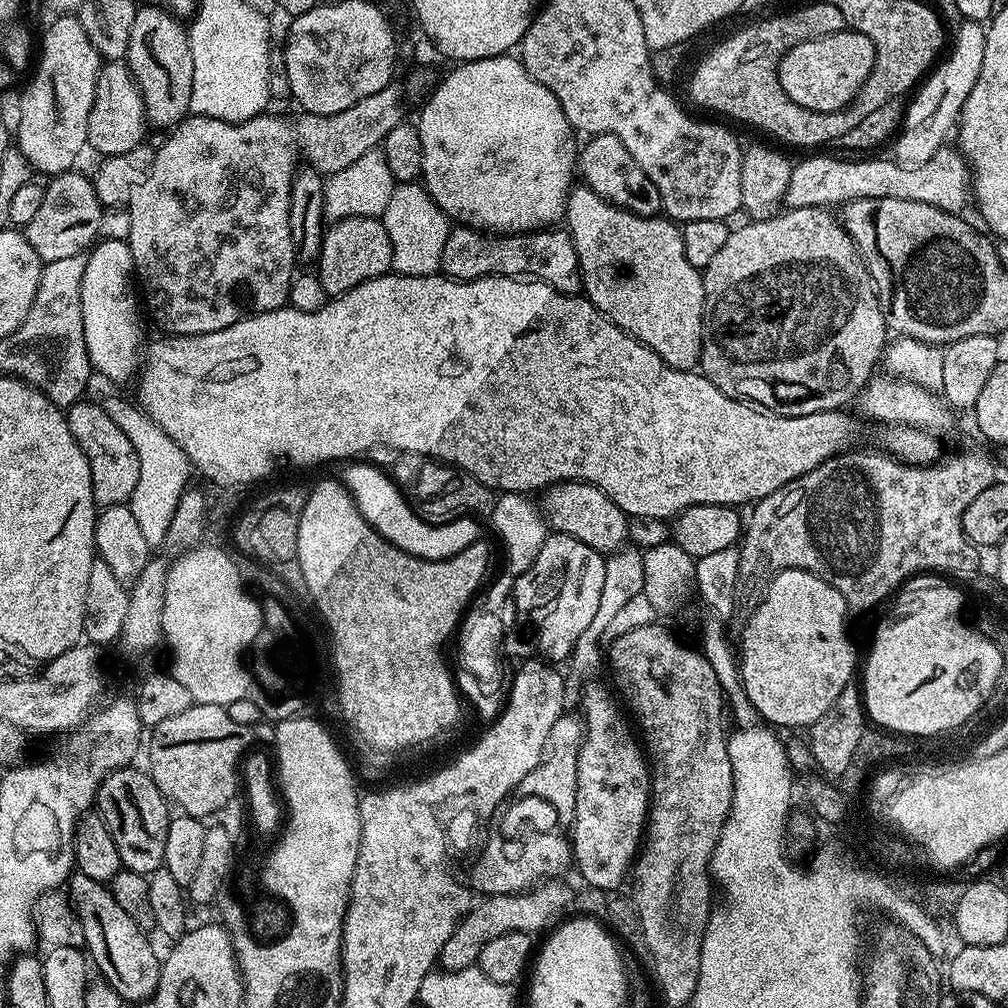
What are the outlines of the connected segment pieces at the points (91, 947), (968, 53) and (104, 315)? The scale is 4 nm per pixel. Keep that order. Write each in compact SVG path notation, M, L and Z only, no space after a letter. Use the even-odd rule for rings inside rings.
M76 872L66 881L66 895L76 909L84 931L84 948L91 963L125 1002L149 1000L158 986L161 957L152 949L149 933L143 932L114 902L111 891L94 878ZM96 963L96 964L95 964Z
M964 20L955 32L956 41L953 42L952 49L951 44L947 49L948 57L946 52L907 101L904 123L900 125L899 133L894 140L895 159L907 168L922 166L922 162L934 158L936 151L945 147L947 140L944 139L947 138L948 131L951 128L953 131L957 127L966 98L970 98L970 90L974 90L974 82L978 82L982 58L986 58L985 25L978 21Z
M101 239L87 253L84 262L80 301L86 350L93 369L116 384L124 384L128 379L131 381L137 375L142 360L140 339L144 336L144 328L140 325L142 304L134 283L135 270L127 239Z

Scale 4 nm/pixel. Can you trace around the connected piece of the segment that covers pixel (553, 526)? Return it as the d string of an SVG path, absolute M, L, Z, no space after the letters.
M565 480L562 484L551 484L549 488L543 489L540 498L538 507L543 512L544 519L553 533L578 538L582 542L586 542L586 546L590 546L595 552L601 554L611 554L625 547L624 539L628 536L630 518L598 486L581 480Z

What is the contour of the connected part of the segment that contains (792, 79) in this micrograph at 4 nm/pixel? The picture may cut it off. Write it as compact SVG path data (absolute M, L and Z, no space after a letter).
M845 30L794 44L780 59L776 73L782 90L786 90L798 106L806 106L806 110L837 112L855 98L873 66L874 42L870 42L866 34Z

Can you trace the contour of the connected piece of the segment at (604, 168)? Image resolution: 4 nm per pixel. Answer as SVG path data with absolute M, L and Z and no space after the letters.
M597 132L585 140L588 141L585 144L583 141L578 152L578 172L584 175L583 183L594 190L594 194L639 216L655 216L661 211L658 189L646 178L646 170L634 162L630 150L622 146L620 139L614 138L614 134Z

